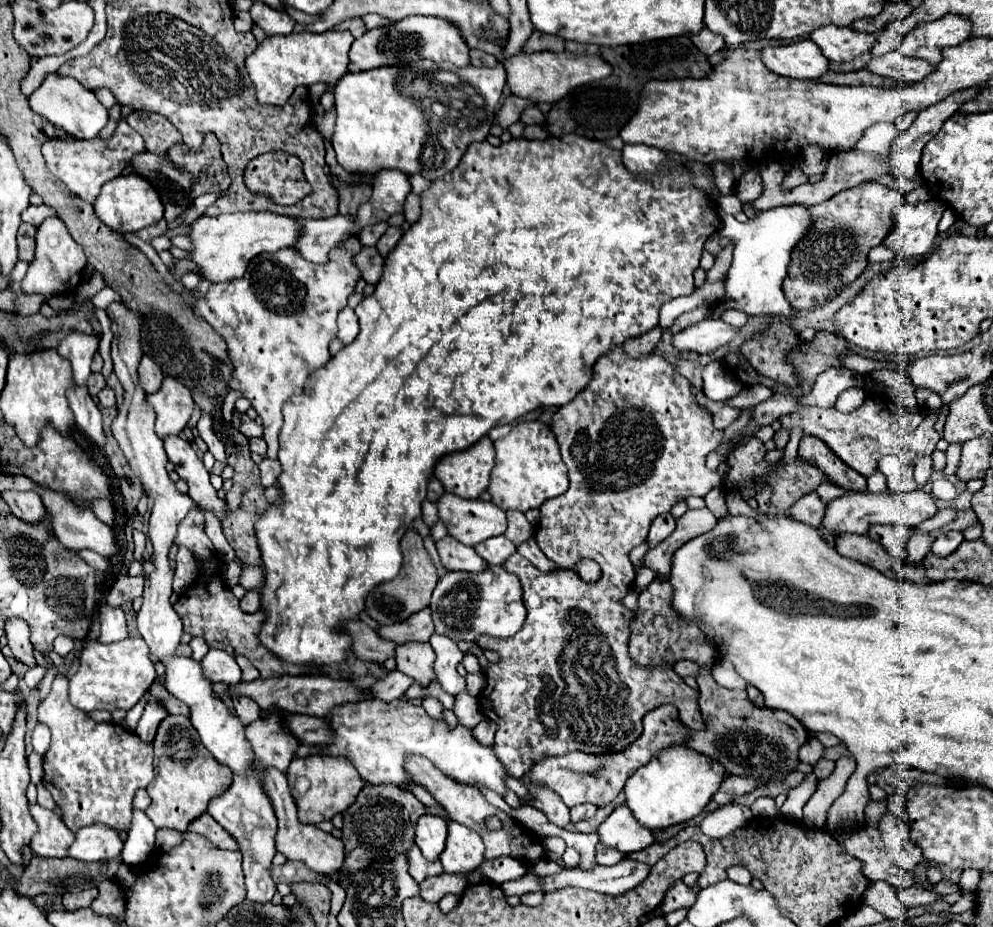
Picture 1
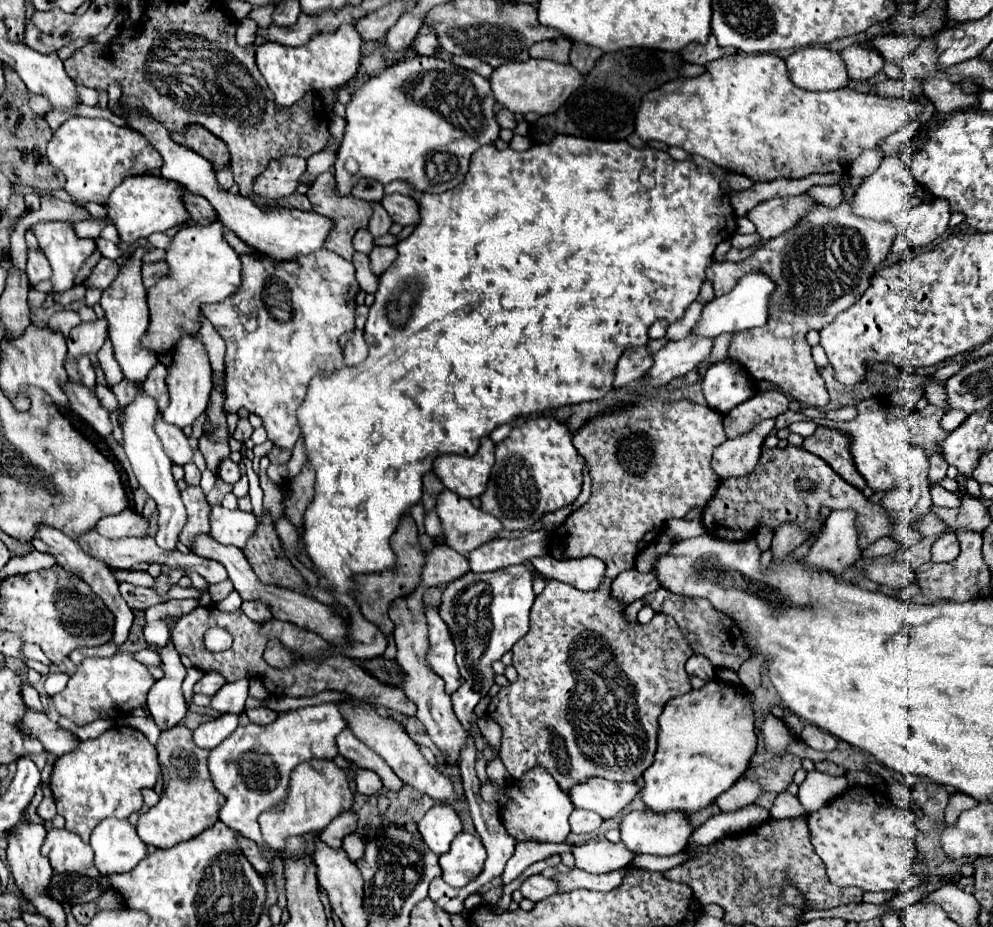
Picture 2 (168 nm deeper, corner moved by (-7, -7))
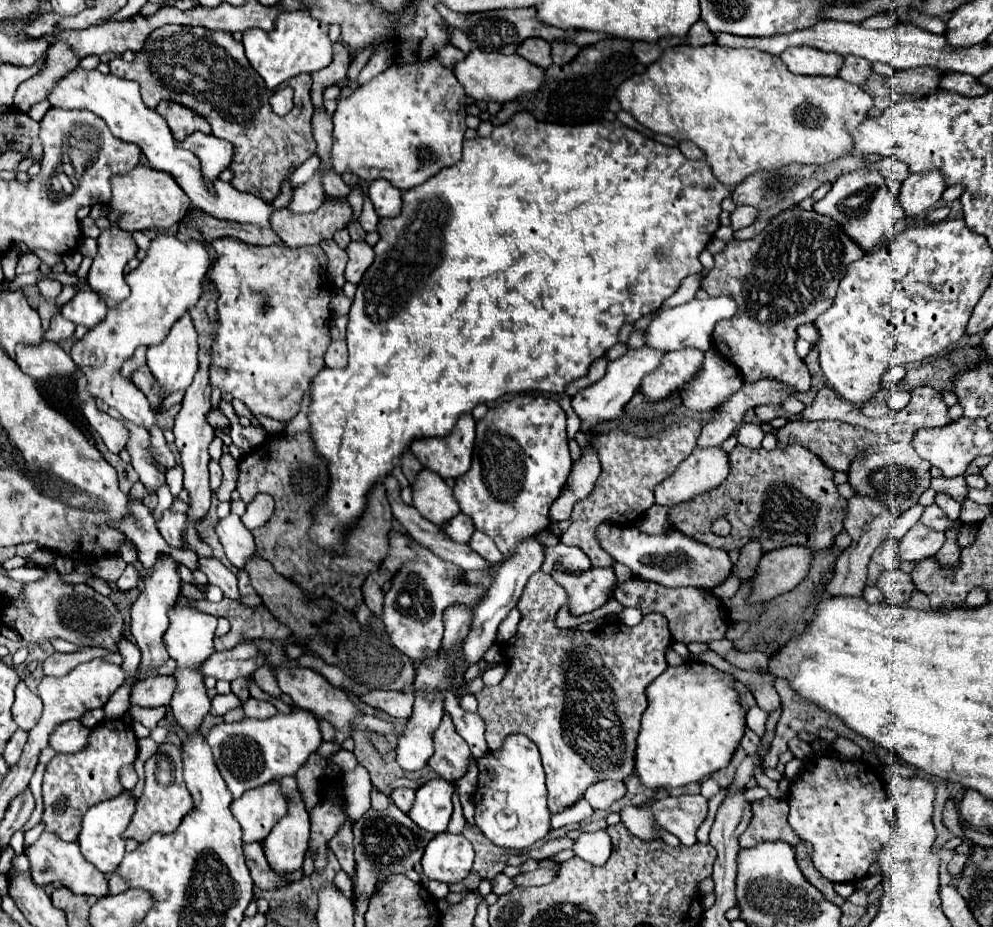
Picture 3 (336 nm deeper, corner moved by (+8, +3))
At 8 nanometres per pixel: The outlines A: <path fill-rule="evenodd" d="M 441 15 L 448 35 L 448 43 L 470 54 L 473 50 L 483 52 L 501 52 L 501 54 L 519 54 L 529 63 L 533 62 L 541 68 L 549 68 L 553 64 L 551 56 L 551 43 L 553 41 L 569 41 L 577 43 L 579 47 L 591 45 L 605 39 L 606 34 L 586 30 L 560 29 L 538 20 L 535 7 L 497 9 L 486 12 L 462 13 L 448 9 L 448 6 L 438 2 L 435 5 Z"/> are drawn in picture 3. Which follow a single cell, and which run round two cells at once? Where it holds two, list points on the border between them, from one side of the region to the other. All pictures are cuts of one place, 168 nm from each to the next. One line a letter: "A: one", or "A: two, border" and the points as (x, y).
A: two, border (550, 43), (542, 37), (527, 37), (515, 49), (516, 52)

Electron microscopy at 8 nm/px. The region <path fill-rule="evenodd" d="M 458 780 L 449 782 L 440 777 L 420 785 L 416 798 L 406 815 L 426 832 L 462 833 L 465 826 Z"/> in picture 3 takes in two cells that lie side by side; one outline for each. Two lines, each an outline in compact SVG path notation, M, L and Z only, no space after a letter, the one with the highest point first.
M440 777L420 785L406 815L426 832L437 835L448 831L454 804L452 782Z
M458 780L452 782L454 793L452 794L452 803L454 804L454 812L452 813L452 818L448 827L450 833L462 833L463 827L465 826L465 817L463 817L462 804L460 801L459 791L458 791Z

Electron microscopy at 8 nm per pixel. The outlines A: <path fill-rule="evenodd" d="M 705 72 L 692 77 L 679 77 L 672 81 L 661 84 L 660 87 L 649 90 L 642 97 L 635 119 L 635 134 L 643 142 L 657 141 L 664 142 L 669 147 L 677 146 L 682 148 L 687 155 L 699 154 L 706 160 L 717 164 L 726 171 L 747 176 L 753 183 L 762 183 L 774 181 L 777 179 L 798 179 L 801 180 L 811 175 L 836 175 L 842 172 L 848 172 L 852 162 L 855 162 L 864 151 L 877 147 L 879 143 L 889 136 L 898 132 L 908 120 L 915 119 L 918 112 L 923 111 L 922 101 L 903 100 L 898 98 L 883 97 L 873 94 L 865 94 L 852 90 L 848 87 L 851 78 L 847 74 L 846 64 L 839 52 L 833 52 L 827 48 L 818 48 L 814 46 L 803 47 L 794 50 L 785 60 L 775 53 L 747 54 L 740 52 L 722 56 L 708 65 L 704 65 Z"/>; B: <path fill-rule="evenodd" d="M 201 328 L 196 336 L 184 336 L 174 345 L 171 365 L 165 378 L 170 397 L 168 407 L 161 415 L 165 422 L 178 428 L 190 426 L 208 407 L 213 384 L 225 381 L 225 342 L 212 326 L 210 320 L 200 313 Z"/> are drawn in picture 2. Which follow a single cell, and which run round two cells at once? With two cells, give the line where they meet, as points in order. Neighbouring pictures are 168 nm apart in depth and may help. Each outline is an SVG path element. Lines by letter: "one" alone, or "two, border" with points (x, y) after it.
A: two, border (785, 60), (789, 78), (794, 84), (803, 89), (830, 90), (847, 87)
B: two, border (196, 337), (204, 345), (203, 347), (207, 353), (212, 371), (211, 381), (213, 383)

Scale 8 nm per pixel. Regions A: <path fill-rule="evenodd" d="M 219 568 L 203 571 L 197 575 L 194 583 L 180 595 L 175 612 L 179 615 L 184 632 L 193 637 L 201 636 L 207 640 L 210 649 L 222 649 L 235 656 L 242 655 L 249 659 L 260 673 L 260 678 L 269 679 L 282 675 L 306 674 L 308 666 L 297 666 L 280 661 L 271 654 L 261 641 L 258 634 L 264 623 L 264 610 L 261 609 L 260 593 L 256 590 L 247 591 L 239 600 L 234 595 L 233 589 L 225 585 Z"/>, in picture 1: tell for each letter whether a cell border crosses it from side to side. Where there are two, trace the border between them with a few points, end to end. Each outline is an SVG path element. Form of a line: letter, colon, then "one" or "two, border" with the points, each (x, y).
A: two, border (240, 600), (239, 607), (244, 612), (251, 613), (261, 609)

